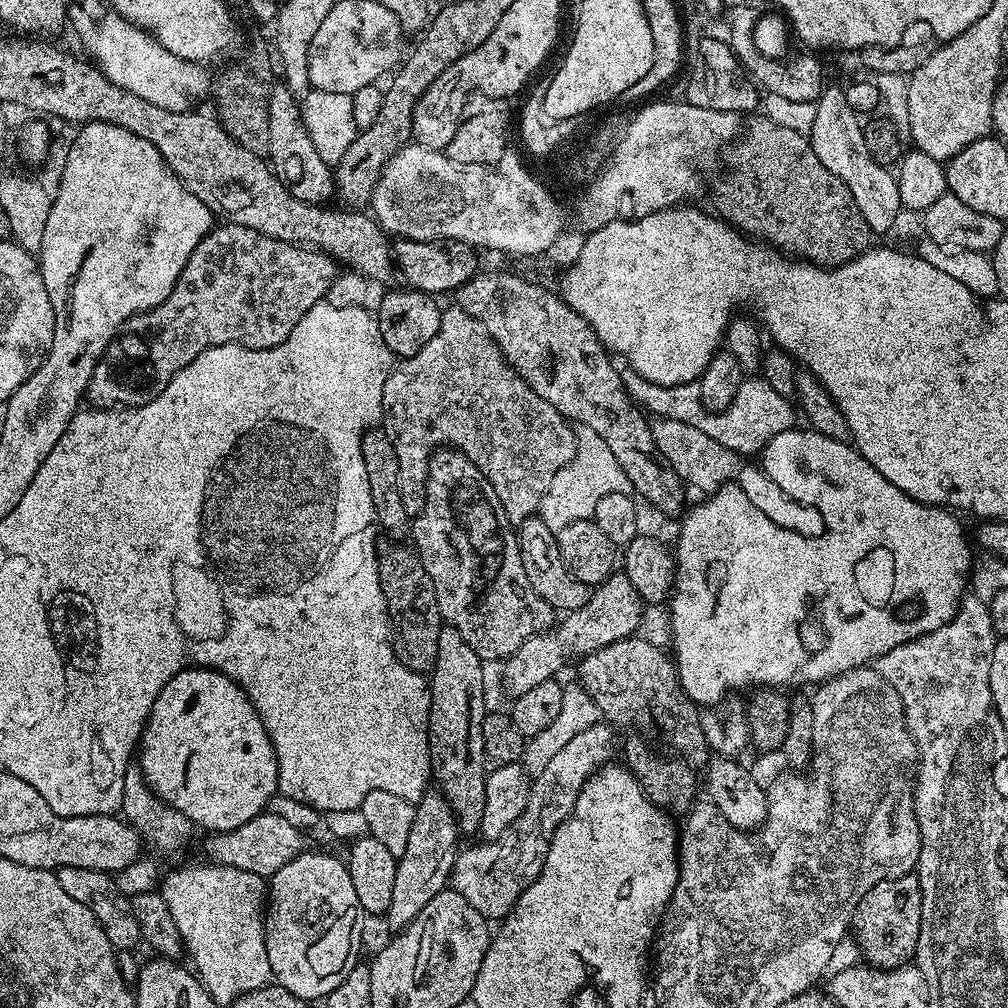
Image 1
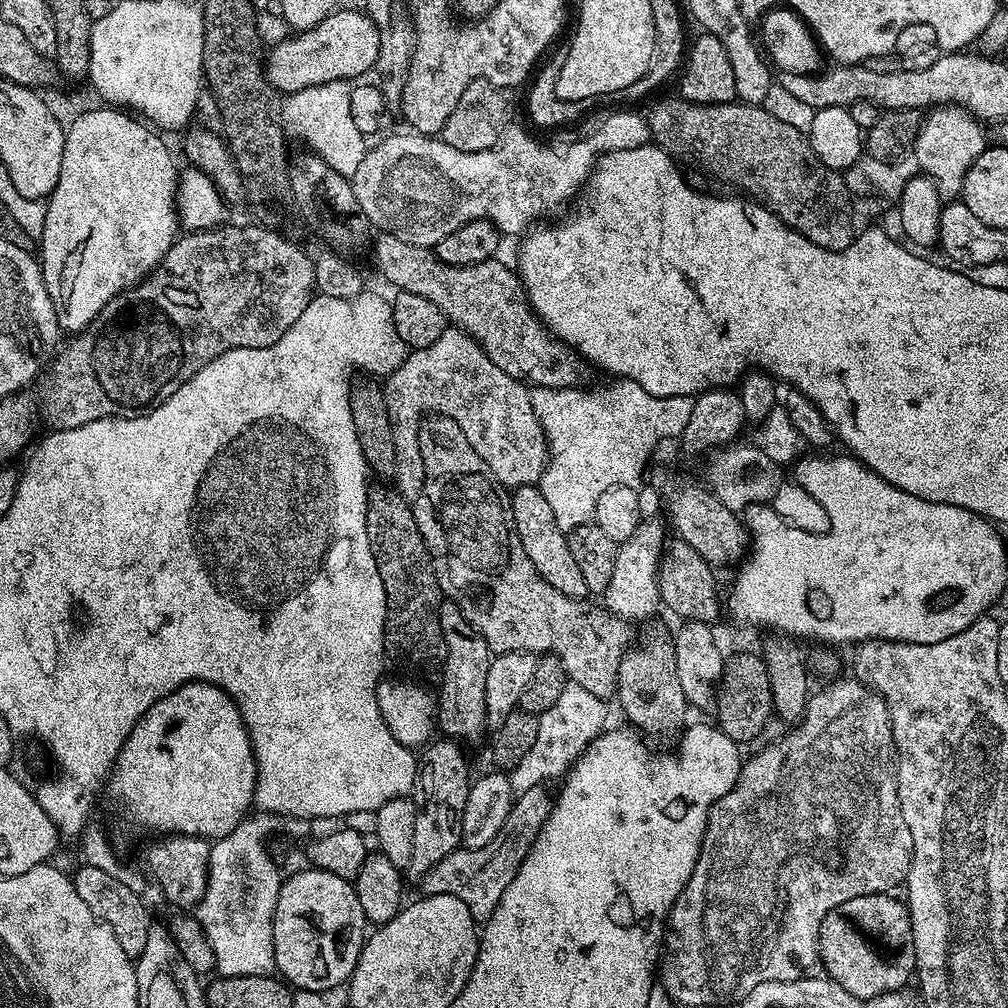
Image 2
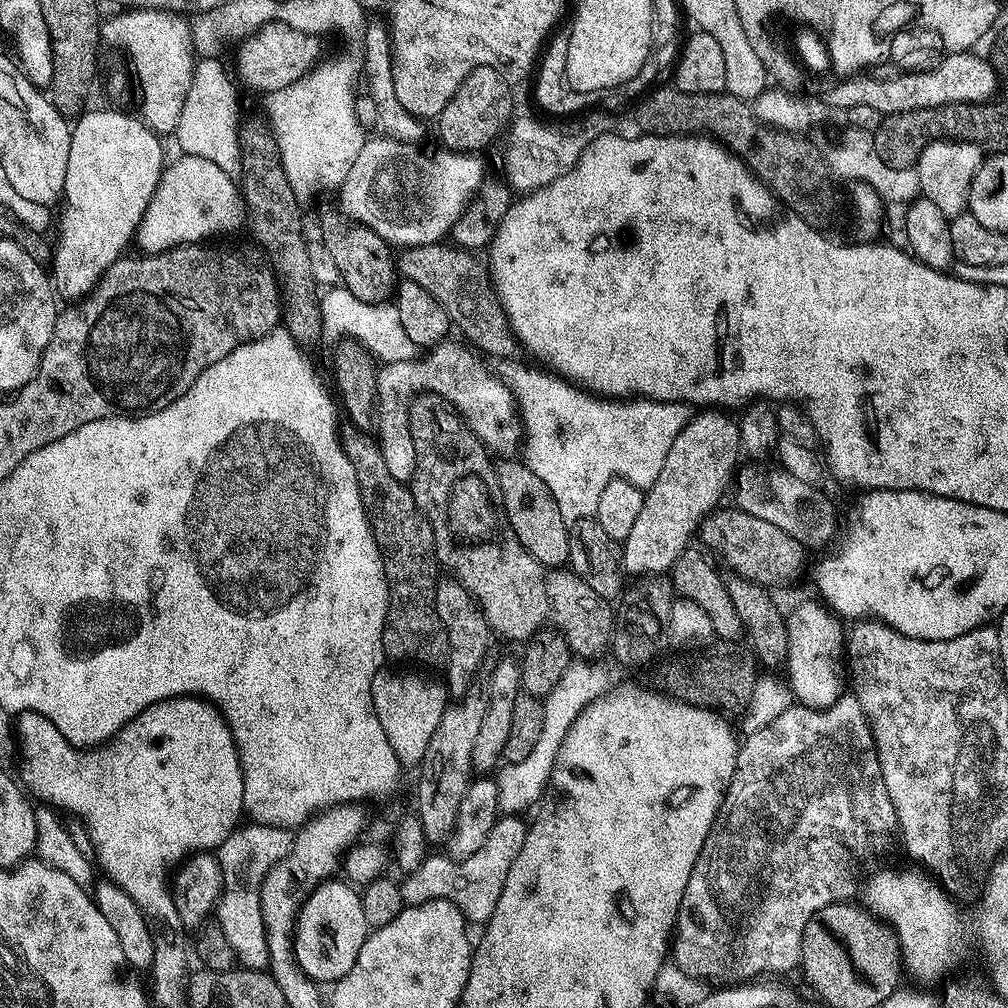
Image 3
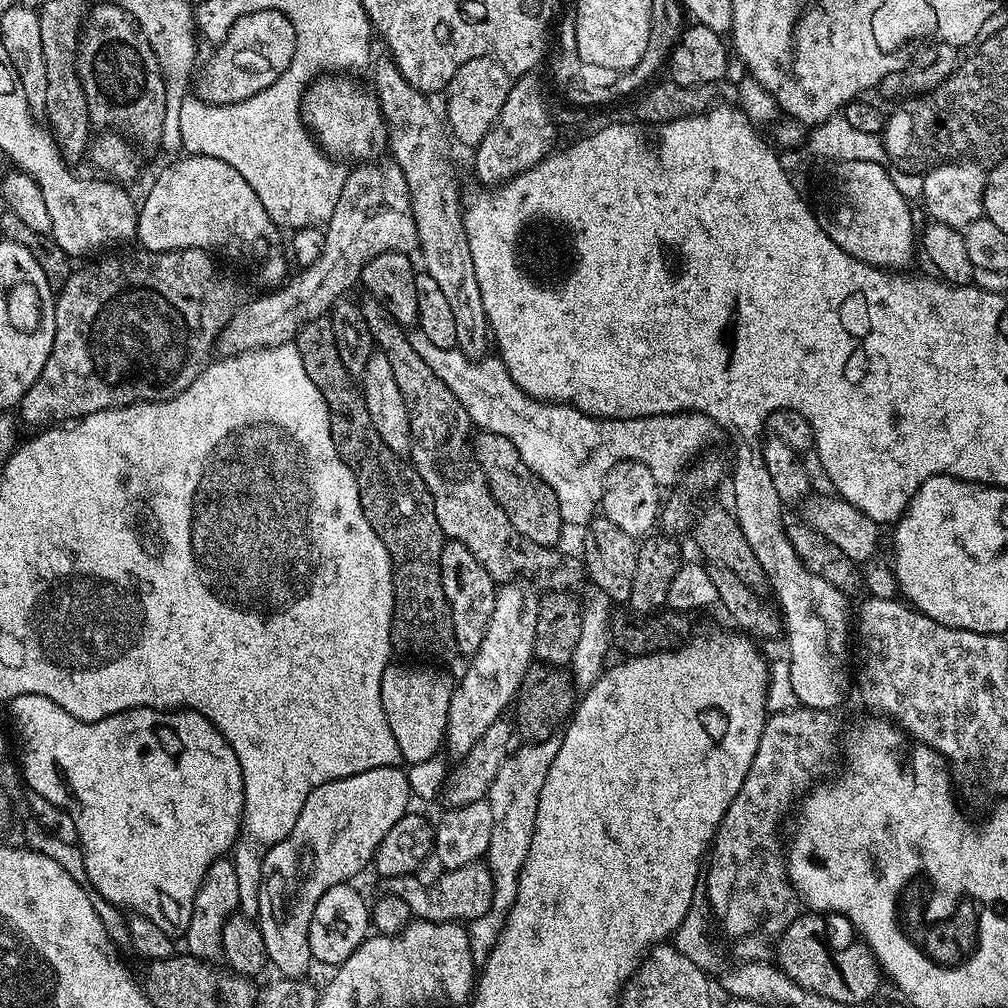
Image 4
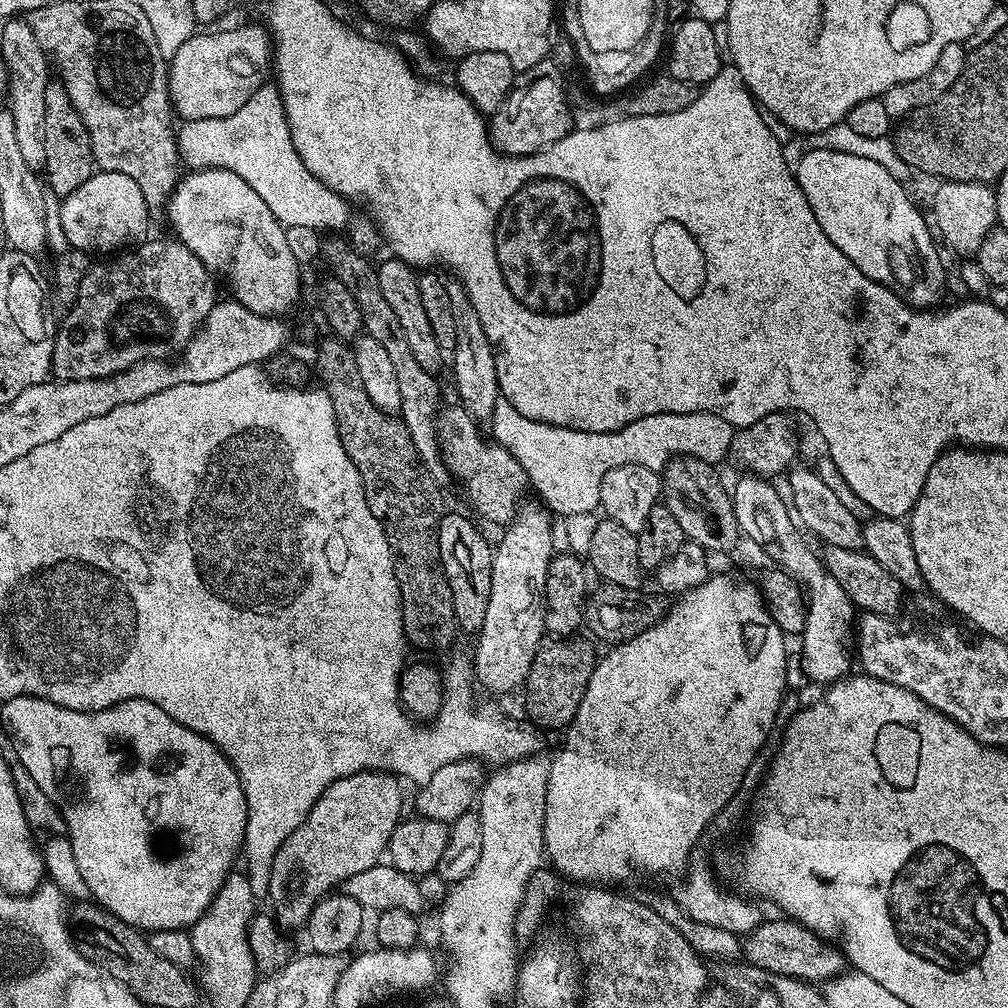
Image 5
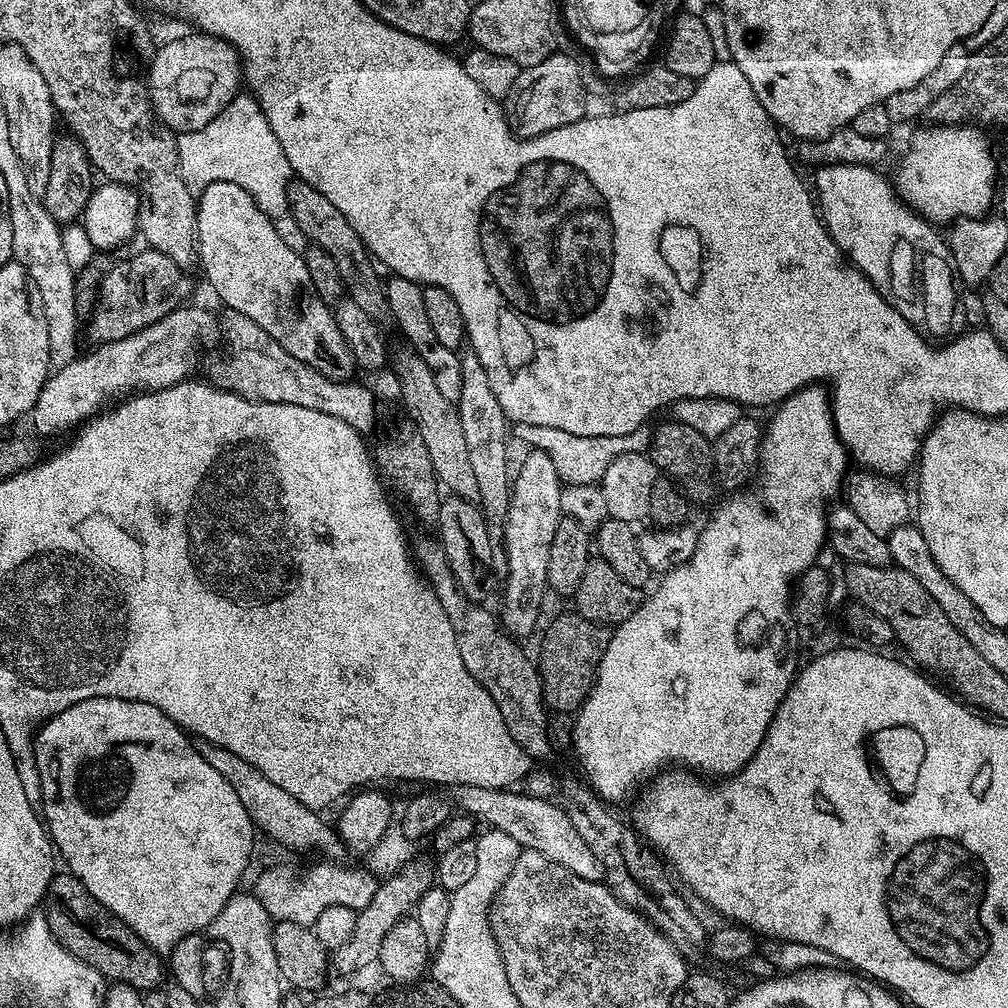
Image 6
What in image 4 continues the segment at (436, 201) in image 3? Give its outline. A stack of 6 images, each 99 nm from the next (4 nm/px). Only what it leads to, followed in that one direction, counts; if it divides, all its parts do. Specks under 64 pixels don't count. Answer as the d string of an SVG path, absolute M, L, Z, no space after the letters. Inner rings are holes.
M384 158L379 162L364 162L353 167L342 186L342 198L338 198L338 206L334 206L334 214L328 219L324 228L322 258L318 258L314 266L300 268L296 277L293 275L283 286L269 291L272 292L269 296L260 296L257 300L250 301L249 304L243 303L237 307L236 313L232 315L230 322L226 322L222 334L216 339L215 351L221 357L237 356L250 350L295 341L298 330L306 326L306 322L327 317L331 313L333 304L347 293L344 291L347 288L357 287L360 272L366 266L366 262L370 262L372 256L387 252L412 254L417 251L419 243L420 238L416 233L416 217L412 214L412 195L406 178L395 160Z

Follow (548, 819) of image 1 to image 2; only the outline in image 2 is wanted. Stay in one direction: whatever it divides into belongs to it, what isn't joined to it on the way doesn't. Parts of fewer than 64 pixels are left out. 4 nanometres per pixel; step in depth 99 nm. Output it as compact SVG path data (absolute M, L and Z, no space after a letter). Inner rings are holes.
M541 786L519 793L513 799L510 814L502 830L498 830L494 842L473 849L461 846L446 854L446 858L442 858L442 862L438 862L438 866L430 869L419 881L419 891L426 896L450 894L454 898L462 898L462 902L470 906L470 914L477 922L487 920L494 906L498 906L502 890L510 886L510 878L518 874L518 866L522 866L534 838L540 833L550 814L554 800L551 795L548 797L546 789L547 787Z

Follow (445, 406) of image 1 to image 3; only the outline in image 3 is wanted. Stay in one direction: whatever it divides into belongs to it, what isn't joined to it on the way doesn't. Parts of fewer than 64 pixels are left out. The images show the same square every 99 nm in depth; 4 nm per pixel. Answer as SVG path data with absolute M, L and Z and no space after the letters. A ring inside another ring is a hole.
M452 343L436 345L434 351L427 355L429 358L425 364L420 364L419 359L394 360L385 363L376 373L378 386L374 435L382 450L382 458L394 478L408 482L416 473L414 438L410 438L408 407L420 393L435 394L445 400L451 400L453 408L467 420L472 433L493 453L504 452L507 448L512 448L515 444L517 447L521 443L522 425L512 391L504 385L493 369L491 372L479 360L481 357L471 347L459 348Z

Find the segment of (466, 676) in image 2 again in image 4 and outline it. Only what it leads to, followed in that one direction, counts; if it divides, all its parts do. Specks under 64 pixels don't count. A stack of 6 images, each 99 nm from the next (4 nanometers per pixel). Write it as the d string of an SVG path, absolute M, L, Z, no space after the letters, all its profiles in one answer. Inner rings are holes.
M448 540L442 550L442 590L446 594L446 602L450 606L450 614L454 622L454 638L456 639L456 651L464 658L470 658L482 646L482 638L486 638L486 626L490 622L490 614L494 614L494 602L498 591L497 581L462 546L462 542Z

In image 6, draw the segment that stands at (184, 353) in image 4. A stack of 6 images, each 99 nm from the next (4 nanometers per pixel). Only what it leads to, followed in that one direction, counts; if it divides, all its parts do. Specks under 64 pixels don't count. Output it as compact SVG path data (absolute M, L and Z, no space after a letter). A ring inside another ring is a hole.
M143 251L137 256L130 257L129 260L117 259L110 271L104 275L104 280L100 283L100 294L96 297L96 308L86 320L86 336L87 339L89 336L93 340L91 342L93 345L109 344L135 332L141 332L146 326L166 318L166 314L181 307L187 301L184 299L191 294L192 280L184 273L187 271L181 265L166 258L166 254L161 252Z

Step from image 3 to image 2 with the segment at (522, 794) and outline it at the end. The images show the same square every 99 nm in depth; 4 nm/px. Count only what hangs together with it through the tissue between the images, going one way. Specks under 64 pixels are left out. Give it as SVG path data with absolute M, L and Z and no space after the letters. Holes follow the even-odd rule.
M571 682L566 685L562 694L558 694L558 702L554 702L550 710L539 713L538 738L534 738L534 746L530 746L526 758L522 758L518 766L510 769L513 793L534 790L548 782L544 780L556 778L558 780L563 777L572 763L587 748L588 743L605 731L604 723L608 720L608 706L605 701L590 694L590 690L586 690L585 687Z

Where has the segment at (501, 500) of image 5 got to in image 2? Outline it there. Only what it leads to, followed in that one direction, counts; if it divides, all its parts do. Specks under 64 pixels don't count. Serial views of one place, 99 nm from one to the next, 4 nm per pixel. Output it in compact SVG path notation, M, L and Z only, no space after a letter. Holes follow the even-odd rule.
M527 484L511 493L512 513L516 533L520 535L522 550L526 550L526 558L534 562L534 570L554 586L554 590L562 590L575 600L585 599L589 595L586 578L582 578L582 570L578 570L578 562L574 562L574 554L570 554L567 539L562 538L558 522L554 518L554 510L550 510L550 502L540 492L539 487Z

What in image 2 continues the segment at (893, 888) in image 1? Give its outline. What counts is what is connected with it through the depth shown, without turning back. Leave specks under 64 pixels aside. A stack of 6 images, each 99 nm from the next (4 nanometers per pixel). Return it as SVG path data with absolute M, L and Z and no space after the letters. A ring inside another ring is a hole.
M875 892L850 902L842 902L826 918L820 927L819 963L824 963L823 971L827 977L856 995L859 999L870 1000L878 995L901 991L908 979L913 979L916 970L916 944L912 940L912 923L908 917L908 906L903 899L895 900L895 895Z

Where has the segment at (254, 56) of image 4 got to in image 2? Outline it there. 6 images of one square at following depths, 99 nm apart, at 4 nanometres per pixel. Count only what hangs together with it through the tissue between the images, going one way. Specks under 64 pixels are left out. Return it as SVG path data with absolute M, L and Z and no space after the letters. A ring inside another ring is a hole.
M363 11L331 12L318 26L289 35L289 40L266 52L266 75L281 94L291 94L326 82L355 81L363 72L371 73L378 58L378 30Z

